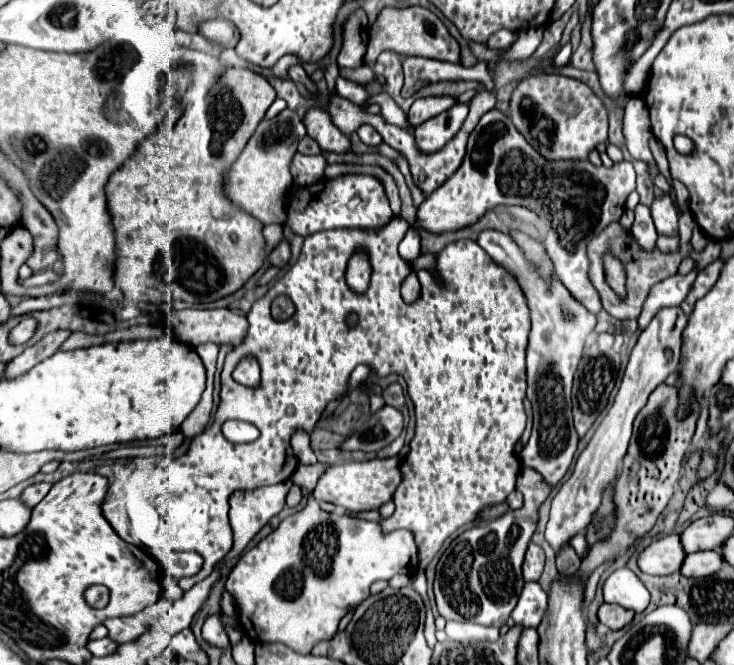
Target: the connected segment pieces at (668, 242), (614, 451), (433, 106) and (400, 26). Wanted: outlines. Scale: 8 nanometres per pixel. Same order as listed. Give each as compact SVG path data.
M658 236L656 246L663 253L674 253L679 250L679 238L674 236Z
M663 308L653 316L651 324L639 334L639 340L637 340L637 344L635 344L635 348L631 352L629 364L627 364L625 374L623 374L621 388L619 388L619 392L615 396L615 402L613 402L611 410L607 412L603 422L595 430L595 434L593 434L591 442L587 444L587 448L579 454L571 478L561 486L561 490L557 492L557 496L551 502L551 518L547 522L545 540L551 544L551 548L555 552L569 546L571 538L577 536L579 532L583 532L591 524L595 512L601 506L603 492L607 490L607 486L617 476L619 464L621 464L623 456L627 454L627 446L629 446L635 416L645 406L649 394L659 384L663 384L665 378L669 374L673 374L677 370L677 366L679 366L681 332L683 332L685 326L687 326L687 316L683 314L681 308Z
M450 96L418 98L413 102L413 106L409 108L407 116L409 116L409 122L413 126L417 126L417 124L421 124L421 122L425 122L425 120L429 120L429 118L441 114L441 112L445 112L447 108L451 108L455 104L457 104L457 98Z
M413 6L413 8L385 8L381 10L377 22L369 30L369 48L365 56L365 64L356 69L339 67L339 75L359 84L369 82L369 67L375 66L377 56L383 50L393 50L401 56L425 56L425 58L435 58L435 60L449 60L455 64L461 64L461 50L455 38L447 32L445 24L427 8Z

